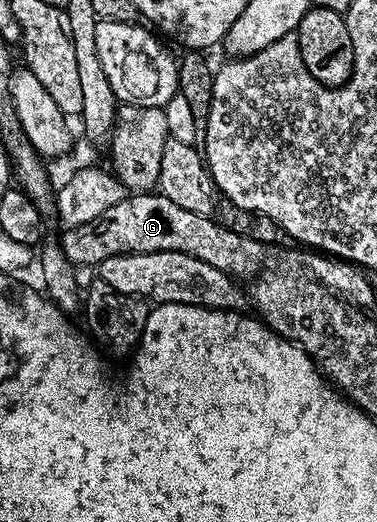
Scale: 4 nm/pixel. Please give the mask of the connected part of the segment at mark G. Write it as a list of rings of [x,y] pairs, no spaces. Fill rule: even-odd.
[[[158,191],[131,193],[124,195],[113,207],[101,211],[97,219],[81,223],[72,229],[64,228],[60,245],[65,257],[72,265],[97,267],[105,259],[121,257],[125,254],[164,253],[177,251],[193,255],[209,266],[217,267],[232,276],[256,276],[263,265],[272,257],[272,249],[263,242],[246,237],[235,229],[226,229],[214,221],[214,216],[194,213],[185,207],[177,207],[173,199],[164,197]]]

